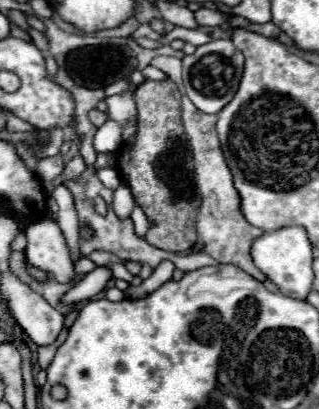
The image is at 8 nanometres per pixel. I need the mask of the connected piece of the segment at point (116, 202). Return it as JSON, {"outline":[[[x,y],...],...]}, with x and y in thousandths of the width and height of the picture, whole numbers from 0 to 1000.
{"outline":[[[376,445],[376,460],[357,469],[357,489],[351,489],[351,509],[364,518],[364,528],[376,528],[376,538],[389,538],[389,528],[414,528],[414,509],[420,509],[420,489],[414,474],[401,465],[401,455],[389,445]]]}

